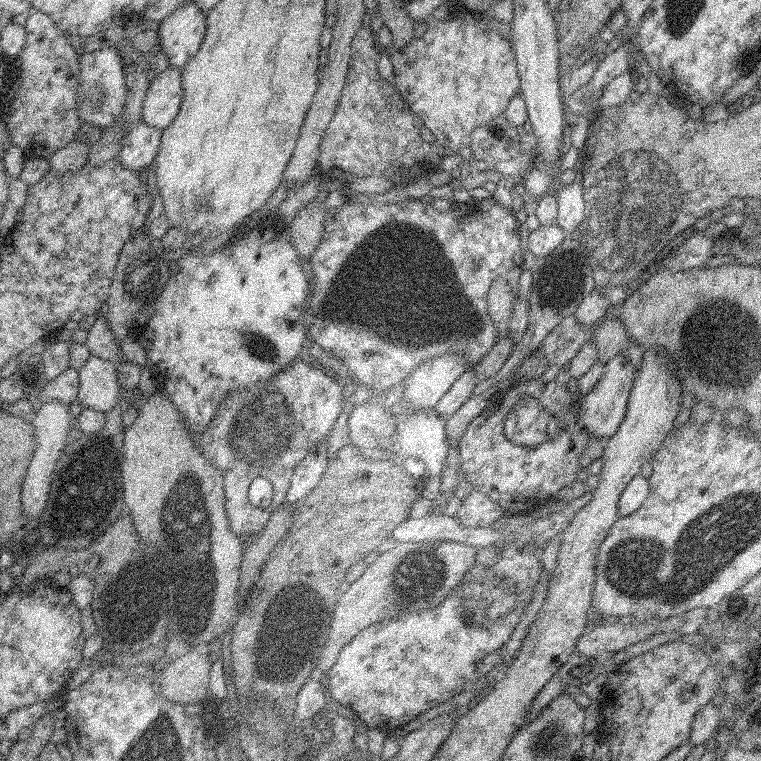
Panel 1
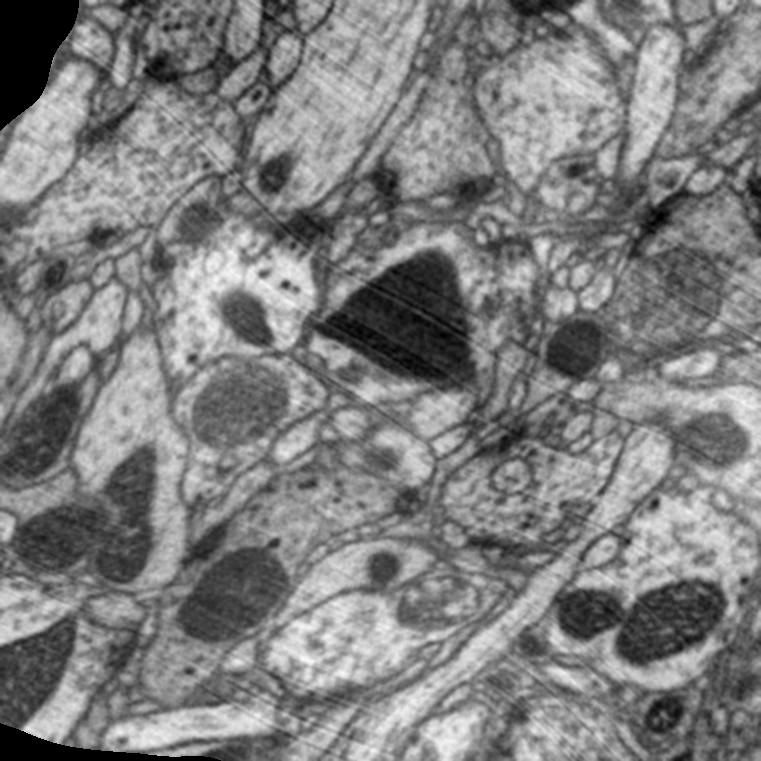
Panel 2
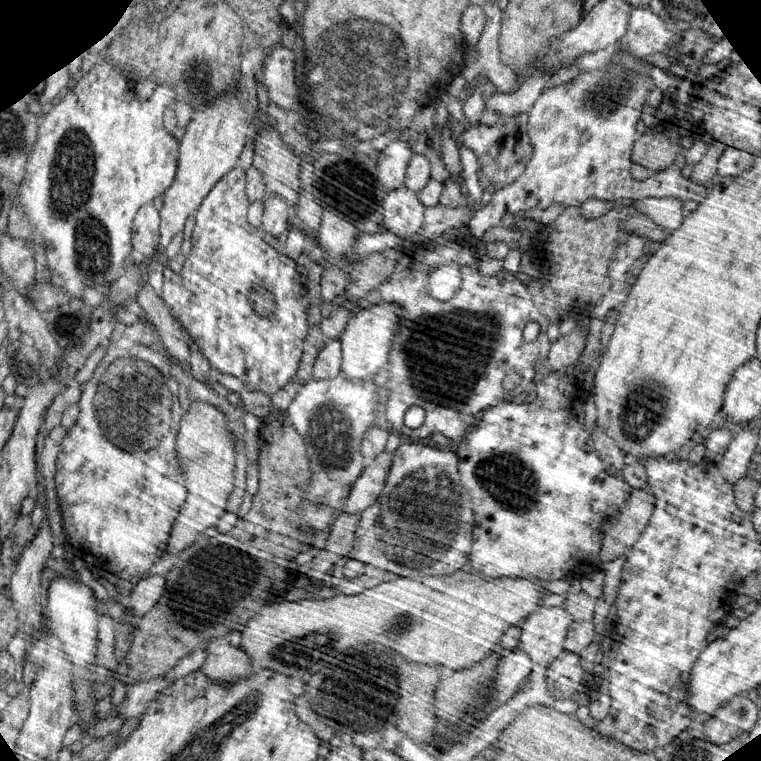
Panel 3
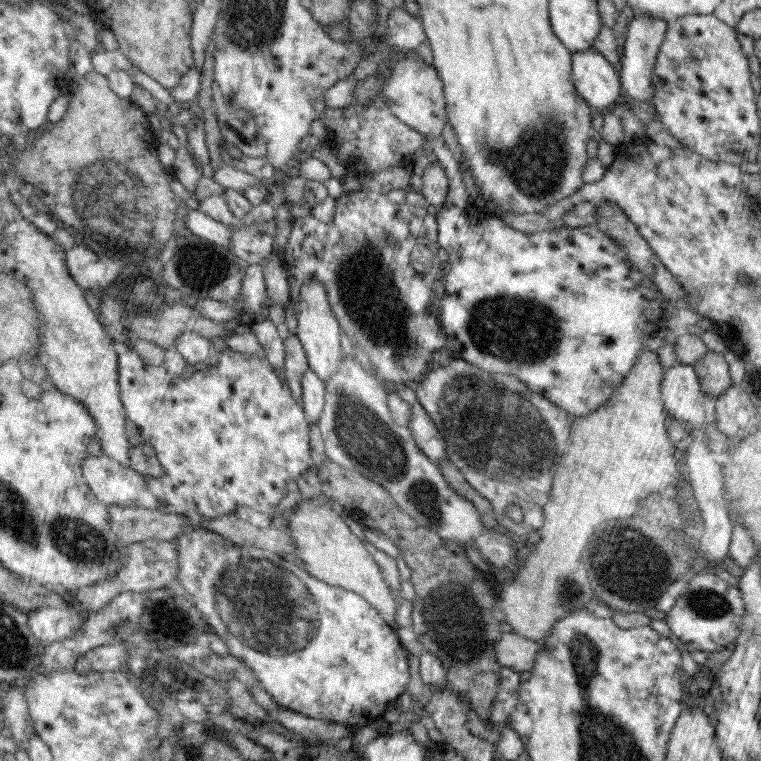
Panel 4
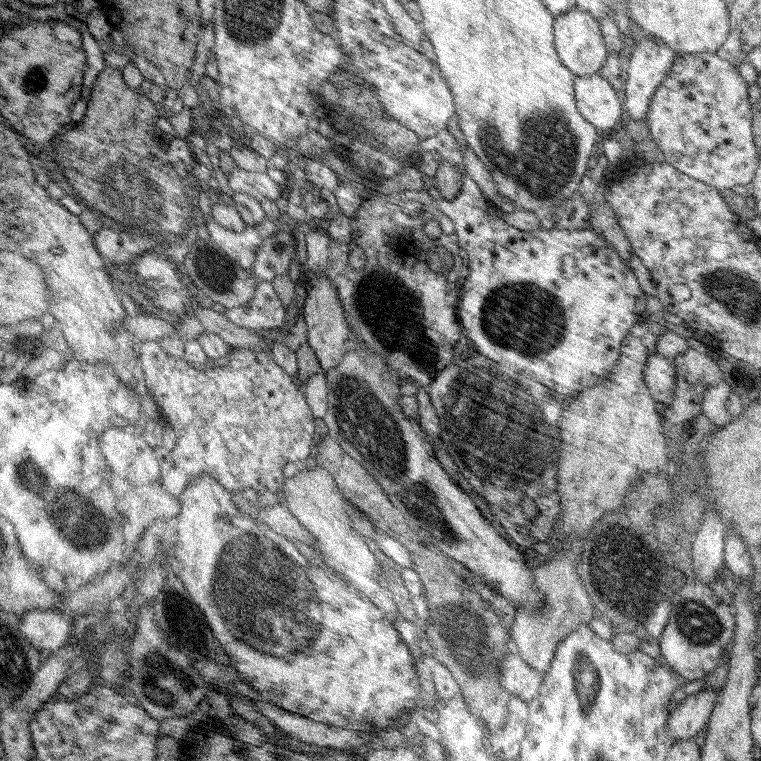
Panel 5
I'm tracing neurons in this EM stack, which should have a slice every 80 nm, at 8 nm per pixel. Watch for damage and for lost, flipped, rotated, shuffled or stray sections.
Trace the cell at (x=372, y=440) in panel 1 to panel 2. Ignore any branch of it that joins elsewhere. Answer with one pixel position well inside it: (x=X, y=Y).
(x=349, y=425)

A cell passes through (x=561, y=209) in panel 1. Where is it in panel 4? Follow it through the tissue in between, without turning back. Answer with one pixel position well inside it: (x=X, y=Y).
(x=199, y=224)

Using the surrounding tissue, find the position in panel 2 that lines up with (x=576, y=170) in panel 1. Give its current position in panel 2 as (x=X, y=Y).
(x=626, y=244)

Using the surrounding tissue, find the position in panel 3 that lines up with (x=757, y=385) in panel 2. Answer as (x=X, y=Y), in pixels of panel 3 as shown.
(x=235, y=14)

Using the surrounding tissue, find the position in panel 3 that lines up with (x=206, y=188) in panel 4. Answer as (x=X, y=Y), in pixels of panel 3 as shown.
(x=431, y=153)

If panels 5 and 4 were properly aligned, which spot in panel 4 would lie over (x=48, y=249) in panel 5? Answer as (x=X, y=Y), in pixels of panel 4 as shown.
(x=22, y=272)

